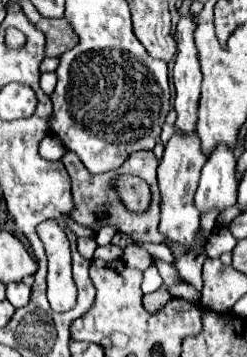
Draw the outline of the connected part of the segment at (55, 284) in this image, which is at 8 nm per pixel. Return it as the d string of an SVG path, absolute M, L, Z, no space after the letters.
M45 221L37 227L37 235L47 253L47 299L53 311L69 311L75 307L77 287L71 277L71 255L65 231L55 221Z

